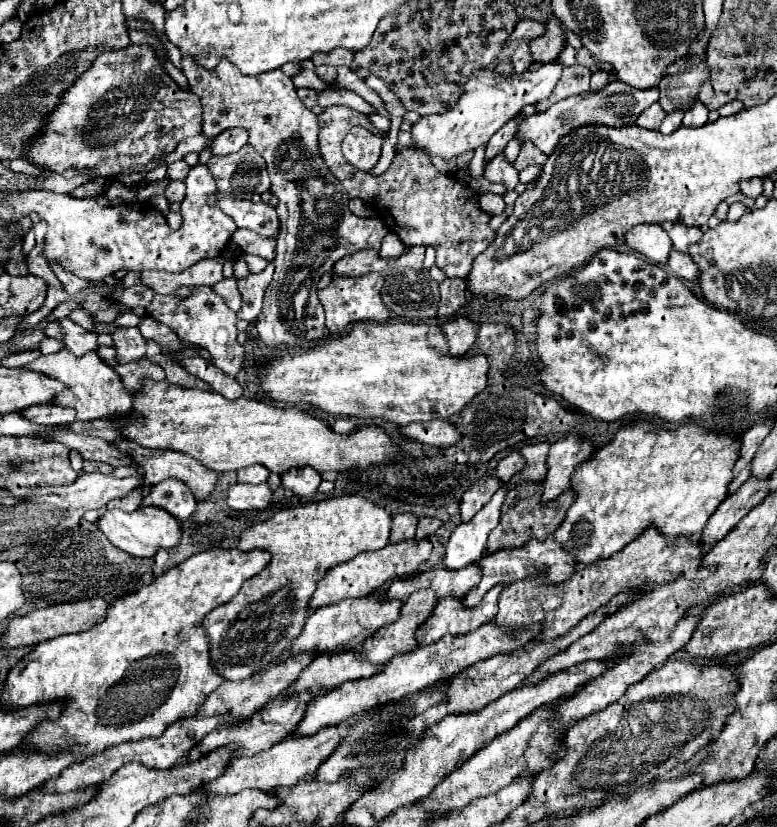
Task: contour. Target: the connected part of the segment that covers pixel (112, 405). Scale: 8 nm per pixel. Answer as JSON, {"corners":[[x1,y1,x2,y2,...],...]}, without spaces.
{"corners":[[64,348,56,354,36,358,24,368,32,372,44,372,46,376,52,376,54,380,60,380,66,386,66,392,60,392,60,396,56,396,56,400,52,402,64,408,74,408,78,420,94,420,94,418,104,418,108,414,120,414,120,412,132,410,132,394,124,388,114,368,108,366,98,356,98,352,86,352,84,356,74,356,72,352]]}

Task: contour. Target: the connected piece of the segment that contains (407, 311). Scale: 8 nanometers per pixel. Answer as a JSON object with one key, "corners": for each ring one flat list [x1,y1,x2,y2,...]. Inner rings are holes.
{"corners":[[412,246,406,248,402,256,392,260,388,268,382,272,384,276,384,288,382,288,382,300,388,306,390,312,404,320,424,320,424,318,434,318,440,302,438,294,438,282,430,278,428,270,424,268,424,248,422,246]]}

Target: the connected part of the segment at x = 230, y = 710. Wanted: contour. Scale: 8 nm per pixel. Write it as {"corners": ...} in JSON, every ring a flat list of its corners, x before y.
{"corners":[[306,652,304,656,290,656,286,662,280,662,264,672,256,672,256,676,250,676,248,680,242,682,224,682,220,688,216,688,208,700,204,702,202,710,198,712,198,718,202,716,218,716,218,714,228,714,230,718,248,718,252,716,252,712,256,712,258,708,262,708,268,700,276,698,278,694,282,694,302,672,304,666,308,666,312,662,312,658,316,656,316,652]]}

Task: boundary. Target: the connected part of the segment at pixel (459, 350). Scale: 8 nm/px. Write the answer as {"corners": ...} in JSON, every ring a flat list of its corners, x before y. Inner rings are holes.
{"corners":[[454,318,442,324,444,334,448,336,448,354,450,356,464,356,476,340,478,326,474,326,468,318]]}

